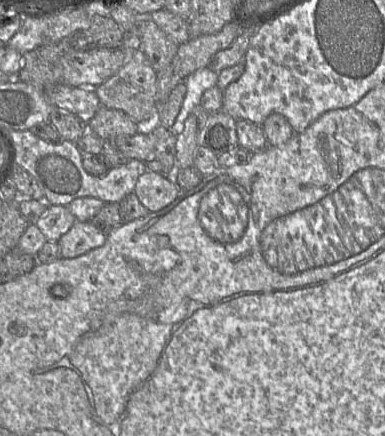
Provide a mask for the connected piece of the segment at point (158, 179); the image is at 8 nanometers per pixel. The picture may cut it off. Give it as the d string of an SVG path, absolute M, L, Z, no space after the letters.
M146 171L138 178L134 193L149 212L156 212L173 203L179 197L181 189L173 175Z

